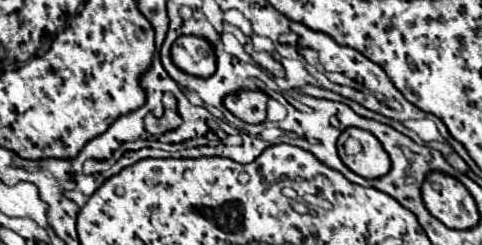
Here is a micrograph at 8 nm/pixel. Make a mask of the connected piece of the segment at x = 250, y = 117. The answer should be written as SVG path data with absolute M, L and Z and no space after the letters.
M236 90L224 98L224 106L248 124L262 124L266 120L268 96L260 90Z

